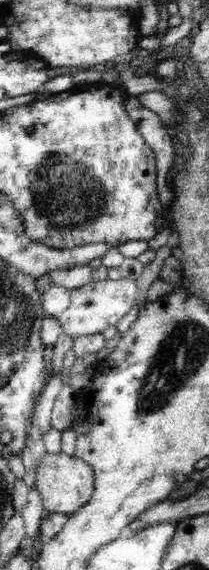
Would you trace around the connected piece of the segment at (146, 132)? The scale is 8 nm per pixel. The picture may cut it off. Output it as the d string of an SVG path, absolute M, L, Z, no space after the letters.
M128 96L124 102L127 114L137 125L137 131L146 140L150 149L154 151L157 171L156 190L158 199L165 209L170 208L173 203L175 193L171 187L166 186L166 173L173 165L175 149L171 142L171 137L163 127L163 122L156 112L144 107L137 96Z

